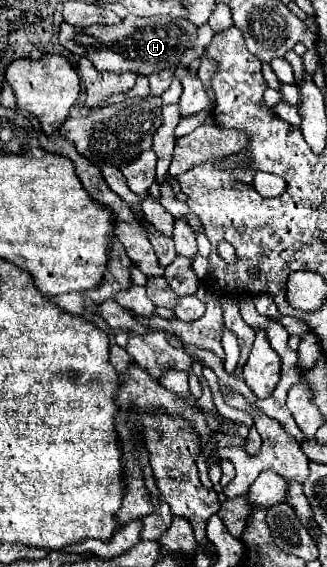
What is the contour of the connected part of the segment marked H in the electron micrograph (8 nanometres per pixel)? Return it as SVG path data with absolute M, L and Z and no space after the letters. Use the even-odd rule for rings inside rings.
M127 16L115 26L69 26L61 24L59 42L75 56L89 58L97 70L105 72L135 72L135 74L153 74L167 68L173 68L183 58L185 50L189 50L197 40L197 26L187 18L137 18Z

